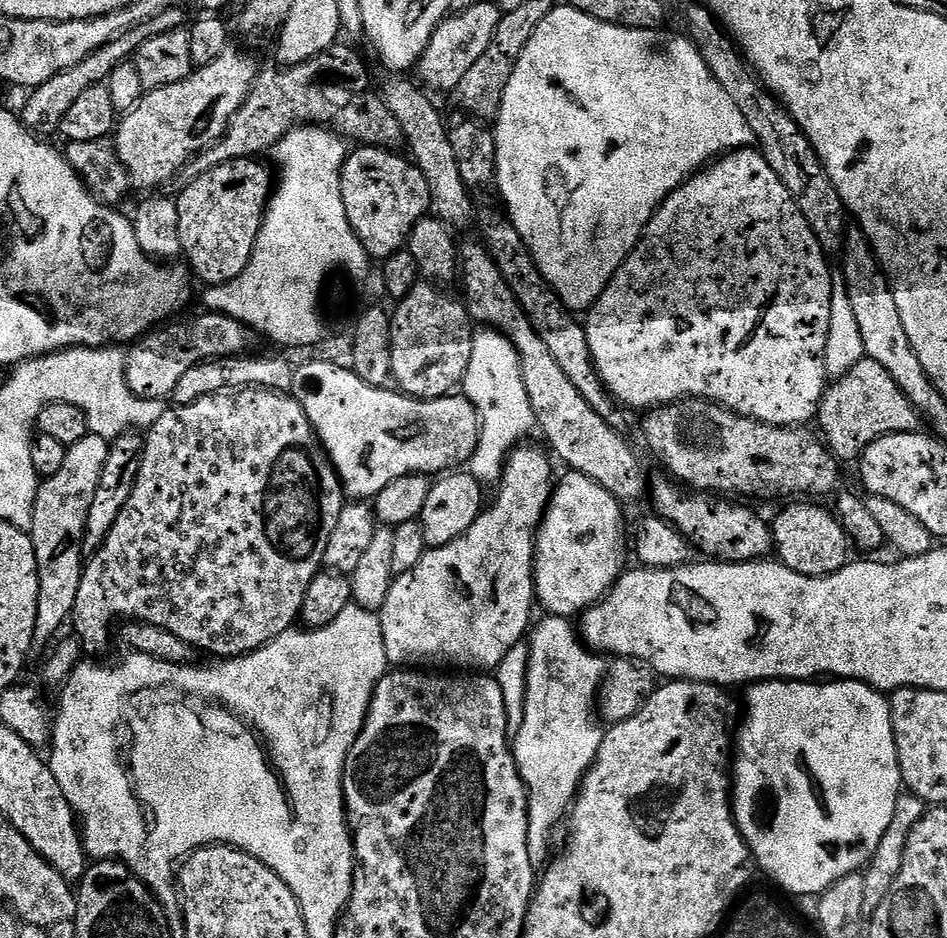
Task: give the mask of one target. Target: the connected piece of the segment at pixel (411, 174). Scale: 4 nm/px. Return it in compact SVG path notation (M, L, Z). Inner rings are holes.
M378 144L356 146L344 157L344 167L340 170L342 202L346 206L346 218L353 234L362 242L373 261L383 262L389 256L401 251L412 237L414 226L429 215L432 208L432 191L422 174L422 170L407 155L399 156L399 151Z

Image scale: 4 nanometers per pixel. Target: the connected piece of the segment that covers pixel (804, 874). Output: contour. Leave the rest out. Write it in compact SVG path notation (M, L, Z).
M832 678L832 679L829 679L829 680L828 680L828 681L827 681L827 682L809 682L809 681L807 681L807 680L762 680L762 681L759 681L759 682L756 682L756 683L753 683L753 684L752 684L752 685L751 685L751 687L749 687L749 688L748 688L748 689L747 689L747 691L748 691L748 690L749 690L749 692L748 692L748 713L746 713L746 714L745 714L745 716L744 716L744 725L742 725L742 726L741 726L741 728L740 728L740 736L739 736L739 732L738 732L738 739L737 739L737 740L736 740L736 741L735 741L735 744L734 744L734 752L735 752L735 755L736 755L736 752L737 752L737 754L738 754L738 755L740 755L740 757L738 757L738 758L737 758L737 760L736 760L736 757L735 757L735 760L734 760L734 779L733 779L733 780L732 780L732 781L731 781L731 784L730 784L730 795L731 795L731 798L732 798L732 815L733 815L733 816L735 816L735 818L736 818L736 825L737 825L737 826L739 826L739 828L740 828L740 833L741 833L741 834L743 834L743 836L744 836L744 840L745 840L745 842L747 842L747 844L748 844L748 848L749 848L749 850L750 850L750 851L751 851L751 852L752 852L752 858L753 858L753 861L755 861L755 863L756 863L756 864L757 864L757 865L758 865L758 868L759 868L759 864L760 864L760 868L761 868L761 870L762 870L762 871L764 871L764 872L765 872L765 874L766 874L766 875L768 875L768 876L769 876L769 878L770 878L770 879L772 879L772 880L773 880L773 882L774 882L774 883L776 883L776 884L781 884L781 886L782 886L782 887L784 887L784 888L785 888L785 890L786 890L786 891L788 891L788 892L793 892L793 894L794 894L794 895L796 895L796 896L812 896L812 898L816 898L816 897L819 897L819 895L820 895L820 893L822 893L822 892L824 892L824 891L825 891L825 890L826 890L826 889L827 889L827 888L829 888L829 887L830 887L830 886L834 886L834 882L838 882L838 878L846 878L846 874L850 874L850 873L851 873L851 872L858 872L858 871L861 871L861 869L863 869L863 868L864 868L864 867L865 867L865 865L867 865L867 863L868 863L868 861L869 861L869 860L871 860L871 859L872 859L872 855L873 855L873 854L874 854L874 850L878 850L878 842L882 842L882 834L886 834L886 830L887 830L887 829L888 829L888 828L889 828L889 827L890 827L890 818L894 818L894 802L898 802L898 798L899 798L899 797L900 797L900 796L901 796L901 794L902 794L902 781L901 781L901 779L900 779L900 763L899 763L899 762L898 762L898 750L897 750L897 749L896 749L896 739L895 739L895 738L894 738L894 730L893 730L893 729L892 729L892 705L891 705L891 703L889 703L889 701L888 701L888 700L887 700L887 699L886 699L886 696L885 696L885 693L883 693L883 692L881 692L881 691L879 691L879 690L877 690L877 689L875 689L875 688L871 688L871 687L870 687L870 685L868 685L868 684L866 684L866 683L863 683L863 682L861 682L861 681L859 681L859 680L846 680L846 679L843 679L843 678Z

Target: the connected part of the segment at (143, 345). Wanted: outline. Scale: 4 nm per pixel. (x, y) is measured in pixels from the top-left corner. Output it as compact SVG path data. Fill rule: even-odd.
M211 310L201 311L201 316L189 320L173 319L150 332L145 332L131 345L128 352L128 382L135 394L142 399L171 397L174 386L178 386L186 370L205 364L207 360L218 360L247 353L250 328L241 320Z

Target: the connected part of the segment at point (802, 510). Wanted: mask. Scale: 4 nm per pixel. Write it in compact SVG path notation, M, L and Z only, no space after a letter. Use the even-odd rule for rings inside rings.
M792 504L771 521L772 542L779 563L807 576L829 576L849 563L850 541L843 523L816 504Z

